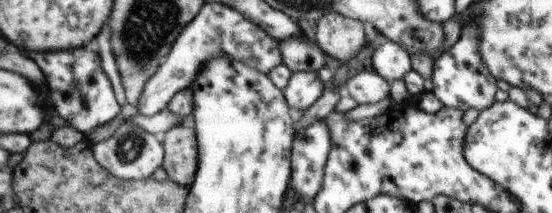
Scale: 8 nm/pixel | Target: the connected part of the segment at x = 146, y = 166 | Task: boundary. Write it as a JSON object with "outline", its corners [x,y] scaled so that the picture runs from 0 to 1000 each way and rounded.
{"outline":[[[228,563],[208,629],[194,657],[168,676],[172,751],[192,793],[196,812],[207,817],[219,845],[263,845],[295,770],[295,690],[279,629],[263,620],[259,601],[237,582]]]}

